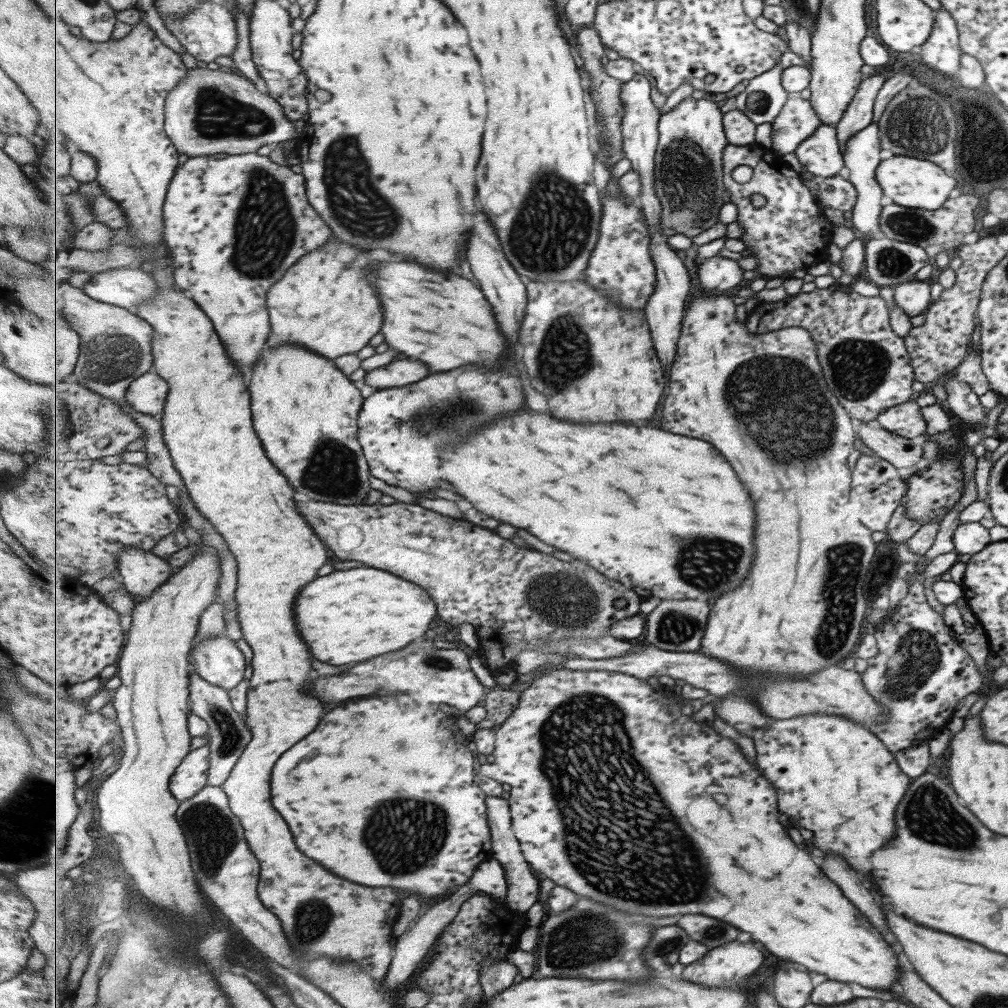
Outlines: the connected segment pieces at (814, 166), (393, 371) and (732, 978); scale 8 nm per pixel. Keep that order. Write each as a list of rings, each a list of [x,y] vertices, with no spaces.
[[[820,124],[813,136],[798,146],[795,154],[803,167],[816,179],[835,176],[844,166],[836,129],[828,125]]]
[[[402,359],[391,362],[391,364],[377,370],[366,372],[363,383],[377,388],[377,390],[404,388],[424,380],[429,374],[431,374],[431,370],[425,362]]]
[[[729,942],[713,948],[709,956],[697,964],[686,965],[681,976],[683,980],[703,984],[709,988],[735,986],[765,962],[765,954],[751,942]]]

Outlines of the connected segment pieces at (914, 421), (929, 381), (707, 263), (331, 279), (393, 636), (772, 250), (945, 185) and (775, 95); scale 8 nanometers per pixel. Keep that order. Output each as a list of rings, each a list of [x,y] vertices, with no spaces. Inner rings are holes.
[[[912,400],[885,409],[876,416],[881,428],[911,439],[924,435],[926,422],[920,413],[920,407]]]
[[[987,235],[978,238],[973,244],[959,246],[954,254],[961,259],[961,265],[954,271],[954,283],[949,289],[943,289],[939,297],[929,303],[923,312],[925,322],[917,328],[911,328],[909,334],[903,338],[914,380],[925,387],[938,383],[952,374],[969,353],[975,324],[973,314],[979,302],[985,275],[1006,255],[1006,250],[997,244],[995,235]]]
[[[717,255],[700,263],[699,279],[703,291],[723,292],[739,286],[745,280],[745,270],[737,260]]]
[[[327,244],[325,248],[321,248],[321,252],[317,250],[310,252],[309,255],[304,256],[301,259],[301,264],[297,264],[297,268],[291,268],[287,274],[279,282],[273,284],[271,290],[268,292],[268,309],[270,312],[270,321],[272,322],[272,335],[269,336],[269,346],[277,348],[277,346],[283,346],[283,344],[293,344],[293,342],[299,342],[299,346],[305,346],[309,350],[313,350],[313,353],[317,353],[325,358],[329,358],[332,361],[335,358],[345,356],[347,354],[356,354],[359,350],[363,350],[365,346],[369,345],[371,338],[375,334],[381,333],[381,326],[383,326],[383,306],[377,298],[377,290],[371,286],[371,280],[369,280],[369,272],[367,272],[367,266],[373,264],[375,260],[369,258],[369,252],[365,250],[357,250],[357,248],[351,248],[347,244]]]
[[[353,568],[353,570],[337,570],[329,576],[321,576],[317,578],[313,584],[309,584],[309,588],[305,592],[301,592],[301,600],[297,600],[297,620],[301,620],[301,634],[305,636],[305,640],[309,640],[309,646],[313,648],[313,654],[323,660],[323,662],[329,662],[333,666],[343,666],[343,664],[351,664],[351,662],[365,662],[365,660],[371,660],[379,654],[387,654],[387,652],[393,652],[393,650],[401,650],[405,646],[411,644],[411,640],[417,640],[421,636],[425,636],[425,632],[429,630],[429,624],[435,620],[437,616],[437,604],[433,602],[433,598],[429,596],[427,590],[423,590],[421,586],[409,582],[409,580],[403,580],[391,572],[385,572],[385,570],[377,570],[377,568]]]
[[[730,143],[725,151],[725,184],[726,190],[730,192],[730,202],[738,208],[737,221],[745,228],[746,233],[741,240],[743,240],[746,248],[751,250],[751,256],[757,258],[755,270],[760,276],[767,280],[775,277],[787,278],[791,273],[800,275],[814,264],[826,262],[827,250],[825,250],[825,244],[831,240],[832,226],[827,219],[823,218],[822,209],[811,196],[811,190],[803,184],[801,174],[795,172],[783,160],[783,155],[777,155],[771,148],[765,149],[765,147],[755,144],[735,146]],[[743,164],[752,168],[753,175],[750,181],[739,184],[739,182],[733,180],[733,170],[737,166],[743,166]],[[753,194],[760,194],[765,198],[766,203],[763,207],[755,208],[753,206],[753,200],[751,200]]]
[[[892,155],[880,160],[874,172],[875,180],[881,187],[882,194],[891,198],[893,204],[905,208],[937,210],[947,199],[947,194],[955,188],[955,180],[949,178],[939,166],[930,160],[919,160],[917,157]]]
[[[777,63],[771,70],[750,80],[746,89],[736,96],[737,108],[757,124],[773,124],[788,101],[788,90],[783,86],[783,65]]]

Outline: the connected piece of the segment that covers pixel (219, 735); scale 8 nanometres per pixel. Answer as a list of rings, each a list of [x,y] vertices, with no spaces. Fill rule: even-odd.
[[[192,657],[190,662],[190,700],[192,712],[204,718],[210,726],[208,736],[210,737],[209,741],[211,741],[211,750],[213,750],[213,768],[211,768],[211,776],[209,776],[209,785],[222,786],[231,776],[234,766],[246,751],[253,735],[246,723],[245,715],[233,710],[233,704],[231,704],[231,698],[229,698],[227,690],[205,680],[195,670]]]

